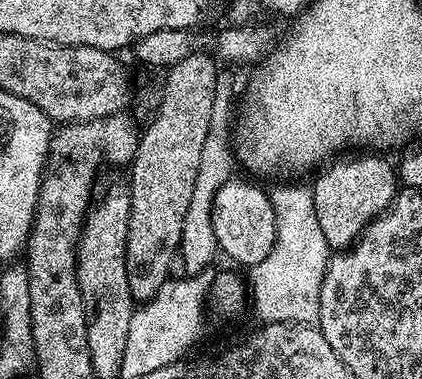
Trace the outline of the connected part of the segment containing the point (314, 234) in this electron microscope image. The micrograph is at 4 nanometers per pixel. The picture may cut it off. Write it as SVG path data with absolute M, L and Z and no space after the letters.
M281 185L269 193L273 210L277 216L277 234L273 250L261 263L252 266L247 273L247 289L251 294L251 309L262 318L262 322L298 321L304 325L317 321L319 315L319 291L323 287L323 275L331 250L327 239L323 239L323 230L319 228L319 219L315 219L315 199L312 188L305 185Z

